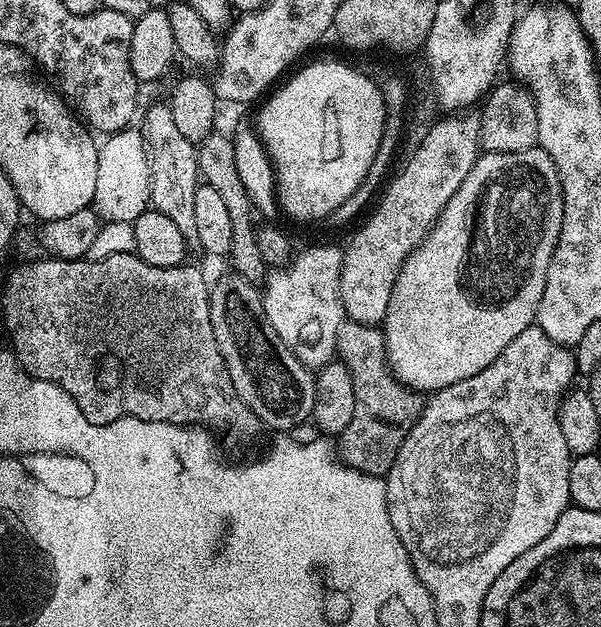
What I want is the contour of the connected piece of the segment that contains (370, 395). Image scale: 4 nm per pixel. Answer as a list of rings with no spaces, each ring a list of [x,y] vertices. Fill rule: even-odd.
[[[349,318],[343,319],[339,331],[336,332],[336,355],[352,373],[356,389],[356,413],[352,413],[352,421],[348,421],[348,429],[344,429],[340,436],[342,442],[340,457],[349,467],[365,469],[370,473],[377,472],[379,470],[377,467],[389,468],[396,461],[400,445],[404,445],[408,433],[414,427],[414,422],[422,416],[423,392],[407,387],[394,375],[394,370],[390,367],[390,359],[386,355],[386,337],[381,326],[360,324]]]

